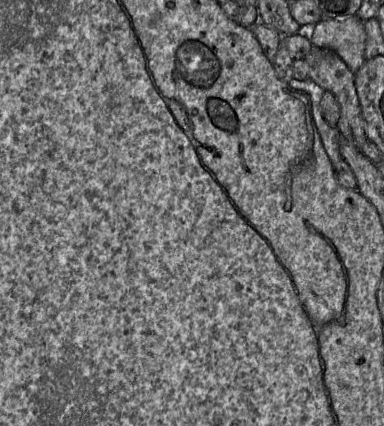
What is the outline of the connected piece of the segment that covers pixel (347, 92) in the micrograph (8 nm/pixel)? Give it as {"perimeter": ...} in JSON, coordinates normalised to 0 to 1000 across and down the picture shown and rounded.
{"perimeter":[[[813,108],[792,141],[802,153],[802,183],[846,214],[862,216],[878,232],[885,249],[885,277],[875,298],[888,315],[888,324],[906,329],[932,350],[943,347],[958,326],[953,322],[951,289],[924,207],[924,174],[914,169],[901,148],[872,120],[854,113]]]}

